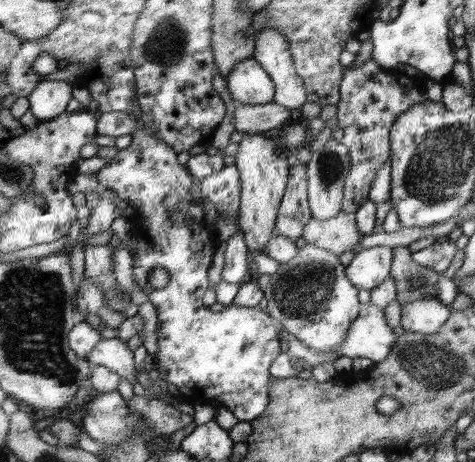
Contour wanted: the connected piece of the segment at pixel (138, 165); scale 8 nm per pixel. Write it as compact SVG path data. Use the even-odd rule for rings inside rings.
M151 128L137 129L131 136L130 145L125 150L120 150L96 176L102 186L111 188L119 198L132 204L135 216L139 218L136 221L139 250L134 258L136 265L133 267L133 276L142 289L140 291L147 295L148 302L156 308L161 325L158 331L158 358L150 359L149 364L158 370L162 380L178 388L180 396L196 404L224 406L240 421L251 422L264 414L269 406L271 369L280 352L280 342L276 340L276 322L258 307L247 308L232 304L224 312L212 312L203 304L202 298L208 286L207 274L217 240L214 231L206 223L204 209L200 207L198 200L212 202L220 214L235 220L240 214L240 170L234 165L225 165L220 172L200 181L178 163L176 151L154 136ZM155 266L164 266L169 274L168 284L159 289L149 285L148 280L148 275Z

